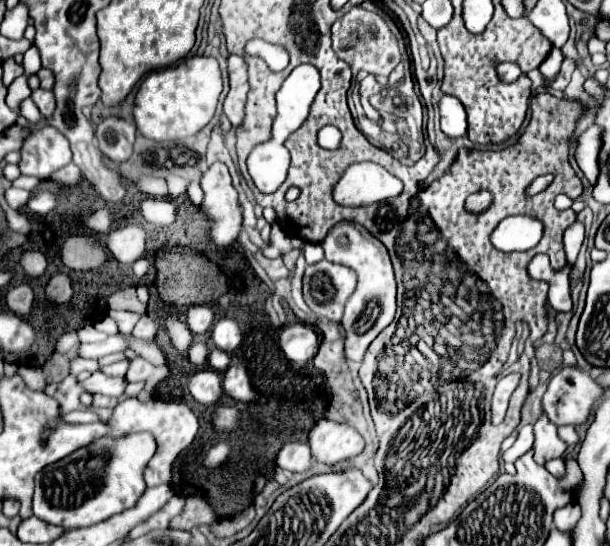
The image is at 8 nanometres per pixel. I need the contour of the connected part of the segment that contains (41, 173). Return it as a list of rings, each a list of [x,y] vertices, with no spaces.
[[[44,128],[42,138],[30,138],[20,150],[20,172],[40,180],[50,178],[56,170],[72,162],[68,140],[54,128]]]

